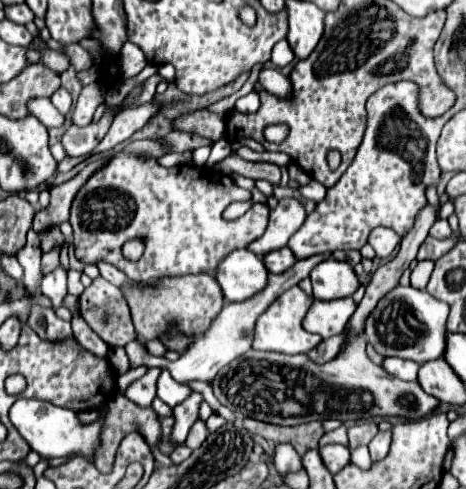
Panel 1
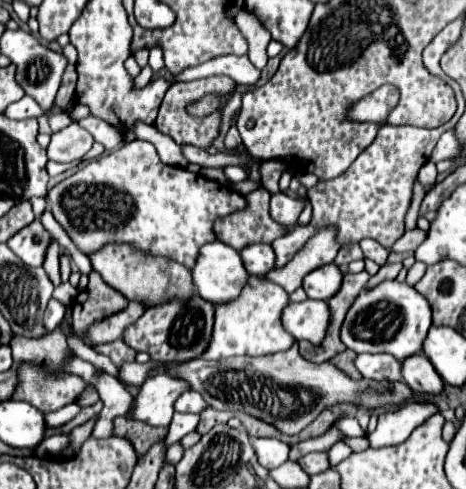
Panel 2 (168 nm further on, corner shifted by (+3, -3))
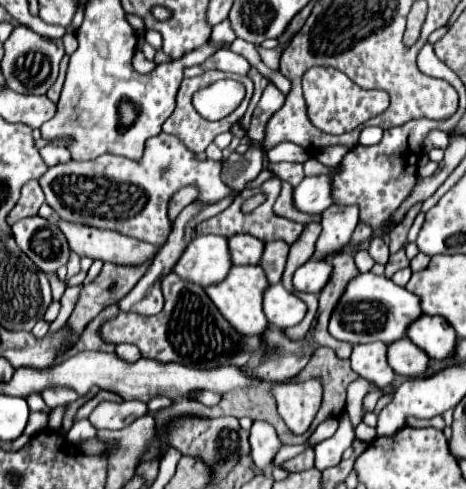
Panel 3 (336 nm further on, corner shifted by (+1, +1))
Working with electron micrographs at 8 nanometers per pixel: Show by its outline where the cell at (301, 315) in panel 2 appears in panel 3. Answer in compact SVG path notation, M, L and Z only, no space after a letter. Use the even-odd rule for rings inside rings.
M276 283L268 287L268 293L264 293L264 313L272 325L292 327L304 319L306 303L286 291L282 283Z

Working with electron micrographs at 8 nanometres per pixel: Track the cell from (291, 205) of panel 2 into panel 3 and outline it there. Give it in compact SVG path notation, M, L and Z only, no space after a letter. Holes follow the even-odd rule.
M304 177L304 181L298 187L294 187L292 203L298 211L310 215L318 215L324 209L328 209L332 205L332 199L328 195L328 177Z

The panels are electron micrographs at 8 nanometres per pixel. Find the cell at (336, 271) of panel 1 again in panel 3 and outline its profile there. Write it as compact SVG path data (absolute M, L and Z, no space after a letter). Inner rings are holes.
M306 261L302 267L294 273L294 289L306 291L306 293L320 293L328 279L332 277L332 263L330 261Z

